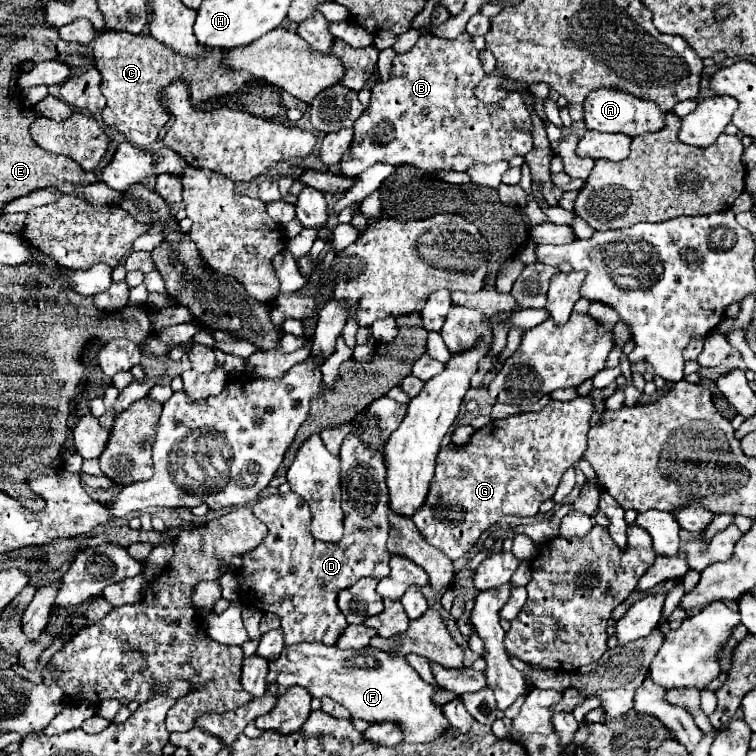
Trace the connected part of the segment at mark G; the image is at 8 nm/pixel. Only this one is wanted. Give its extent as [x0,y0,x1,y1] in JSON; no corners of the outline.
[414,396,592,560]

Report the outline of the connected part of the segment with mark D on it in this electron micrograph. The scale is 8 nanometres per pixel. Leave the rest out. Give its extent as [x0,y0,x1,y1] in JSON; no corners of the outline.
[238,398,406,646]

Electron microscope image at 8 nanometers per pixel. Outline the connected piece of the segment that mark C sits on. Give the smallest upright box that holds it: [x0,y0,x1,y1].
[92,28,258,148]

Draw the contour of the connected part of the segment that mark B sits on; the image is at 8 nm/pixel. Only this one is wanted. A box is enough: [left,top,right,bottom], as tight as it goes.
[340,32,532,174]

